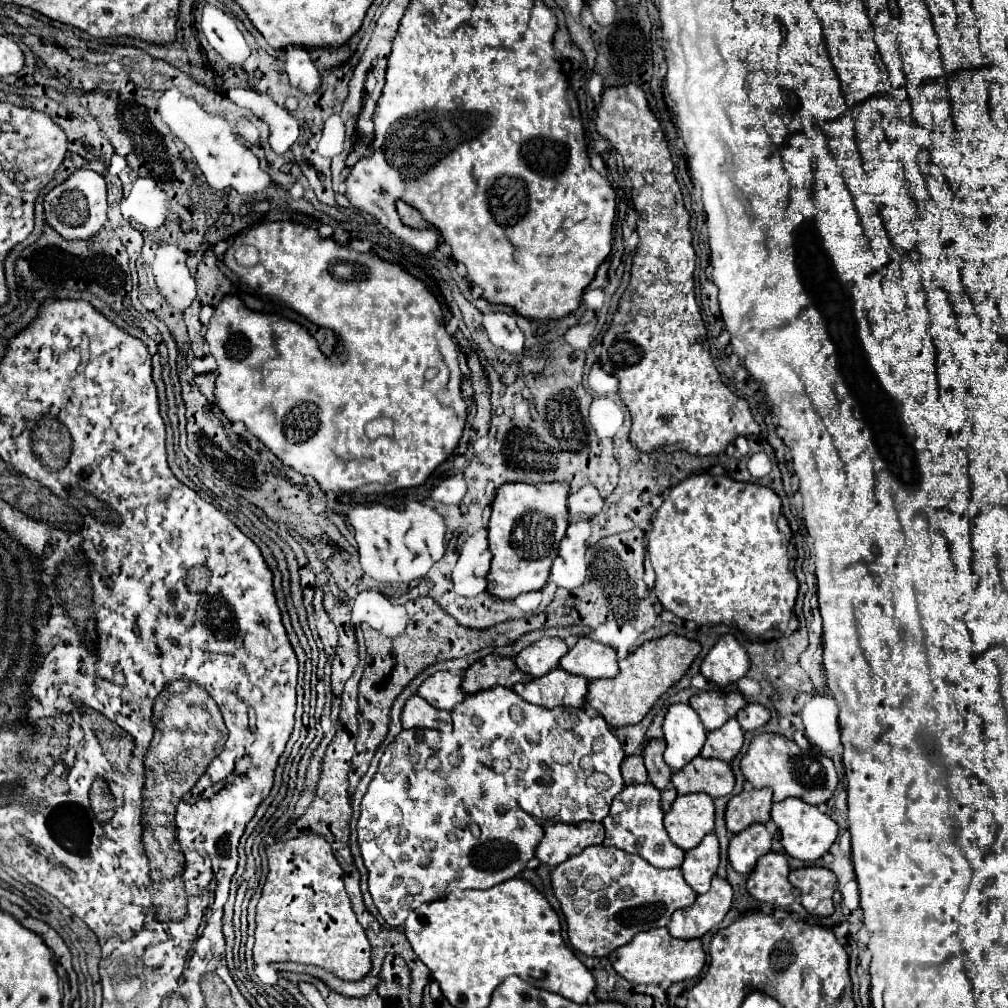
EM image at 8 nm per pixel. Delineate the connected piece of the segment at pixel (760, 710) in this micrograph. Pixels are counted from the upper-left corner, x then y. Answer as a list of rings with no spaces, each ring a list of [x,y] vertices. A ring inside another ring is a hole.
[[[747,704],[735,718],[743,730],[755,730],[769,720],[769,710],[763,704]]]

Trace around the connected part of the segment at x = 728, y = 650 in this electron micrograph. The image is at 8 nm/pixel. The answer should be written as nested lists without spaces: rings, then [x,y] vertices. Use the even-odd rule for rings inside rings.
[[[721,636],[701,662],[701,674],[719,686],[727,686],[743,678],[749,670],[749,656],[731,636]]]

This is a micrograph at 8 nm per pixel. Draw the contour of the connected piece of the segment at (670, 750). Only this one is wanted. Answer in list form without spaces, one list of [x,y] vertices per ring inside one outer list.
[[[689,704],[669,706],[663,720],[663,738],[667,742],[665,762],[673,770],[681,770],[701,752],[705,736],[707,732]]]

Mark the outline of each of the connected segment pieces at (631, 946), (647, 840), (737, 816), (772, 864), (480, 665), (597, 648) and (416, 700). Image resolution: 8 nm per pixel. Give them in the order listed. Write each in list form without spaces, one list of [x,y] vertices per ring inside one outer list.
[[[667,928],[639,932],[627,946],[611,952],[609,962],[615,972],[633,984],[661,984],[661,982],[681,982],[695,978],[705,968],[705,952],[701,940],[679,940],[669,934]]]
[[[649,782],[625,786],[623,792],[615,796],[609,816],[603,818],[603,846],[615,846],[627,854],[637,854],[655,868],[679,868],[683,864],[685,852],[669,840],[663,826],[663,810],[659,800],[659,790],[653,788]]]
[[[771,788],[763,790],[745,790],[733,796],[725,808],[725,826],[729,832],[741,832],[753,822],[769,822],[771,816]]]
[[[769,852],[765,854],[755,870],[747,878],[747,892],[761,902],[769,902],[775,906],[789,906],[797,896],[799,890],[793,888],[787,880],[789,864],[783,854]]]
[[[486,656],[465,670],[461,688],[467,694],[475,694],[485,688],[493,688],[497,685],[511,688],[517,682],[529,682],[529,680],[531,680],[531,676],[517,670],[517,666],[511,658]]]
[[[581,636],[577,644],[559,660],[559,666],[565,672],[585,676],[587,680],[613,678],[619,672],[615,650],[589,636]]]
[[[411,696],[401,712],[403,728],[433,728],[439,732],[451,732],[451,712],[439,710],[419,696]]]

